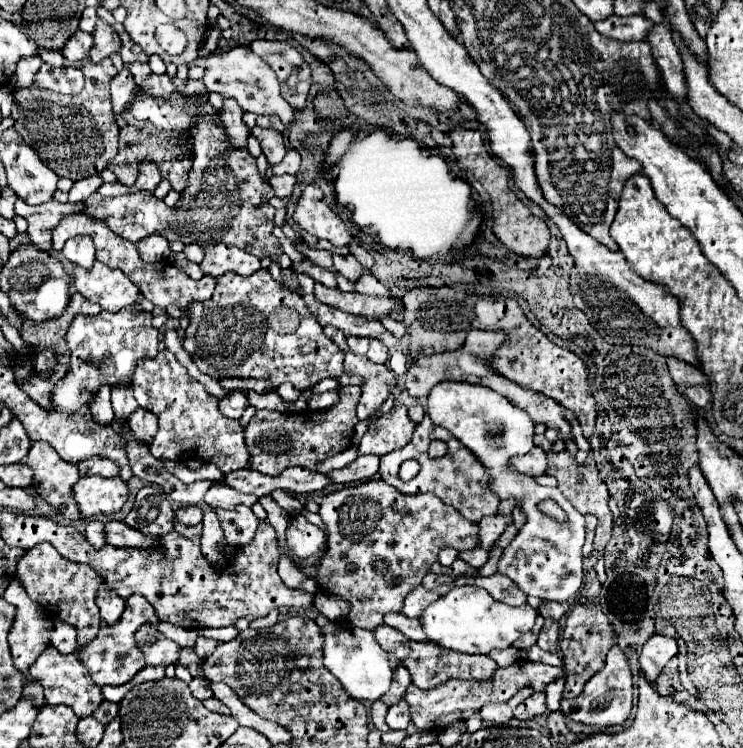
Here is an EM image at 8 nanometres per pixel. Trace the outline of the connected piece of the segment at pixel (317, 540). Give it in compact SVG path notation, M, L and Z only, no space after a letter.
M295 514L289 518L285 536L287 536L287 546L290 551L302 560L316 555L327 542L327 536L323 530L307 522L303 514Z

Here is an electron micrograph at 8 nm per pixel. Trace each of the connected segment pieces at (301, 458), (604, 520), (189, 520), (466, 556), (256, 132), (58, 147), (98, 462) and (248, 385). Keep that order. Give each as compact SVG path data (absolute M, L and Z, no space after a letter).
M341 386L339 402L327 410L303 410L297 414L285 414L277 410L257 410L245 428L245 444L251 454L251 470L261 474L281 474L281 470L293 466L305 466L315 470L315 464L349 448L353 440L353 428L357 424L357 402L361 398L361 386Z
M535 436L535 442L543 442L541 448L547 450L547 458L549 458L549 468L547 468L547 474L555 476L559 480L559 490L569 498L569 502L581 512L581 514L593 514L599 524L597 524L597 532L595 532L595 550L603 550L605 544L609 542L609 538L613 536L613 514L607 506L607 500L609 500L609 492L607 492L607 486L605 482L599 478L599 472L595 468L595 460L593 456L587 458L585 466L579 466L575 462L573 456L569 456L567 452L559 452L559 454L551 454L551 442L547 442L545 436Z
M185 506L185 508L179 508L179 510L175 512L175 516L177 516L177 520L179 520L181 524L185 524L185 526L195 526L195 524L201 522L203 512L201 512L199 506Z
M473 548L473 550L465 550L465 552L459 552L459 558L465 560L469 566L473 568L479 568L485 564L485 560L489 558L489 550L483 550L483 548Z
M255 126L255 128L251 130L251 134L259 140L261 150L263 150L263 154L267 156L269 164L277 164L277 162L283 160L283 156L285 156L287 150L285 150L283 134L281 134L281 132L275 132L275 130L263 130L263 128Z
M105 58L99 64L85 60L81 69L85 74L85 90L81 94L65 96L45 88L17 88L13 90L15 100L11 108L11 118L15 120L13 128L37 152L41 162L45 162L55 174L75 182L101 174L101 170L107 168L117 154L119 134L109 102L109 82L113 74L117 74L111 58Z
M87 458L85 462L79 462L77 466L79 466L81 476L97 474L97 476L103 476L103 478L111 478L111 476L119 474L117 464L107 460L107 458Z
M223 378L221 386L227 390L255 390L255 392L265 392L267 384L261 380L245 380L245 378Z

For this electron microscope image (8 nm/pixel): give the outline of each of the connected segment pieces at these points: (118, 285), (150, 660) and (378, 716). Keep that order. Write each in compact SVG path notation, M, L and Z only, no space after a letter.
M95 262L91 270L75 266L73 280L79 294L107 312L119 312L137 302L139 288L121 270L109 268L103 262Z
M145 624L141 626L141 630L137 630L135 642L145 654L147 666L169 666L179 658L179 644L165 638L159 630L153 630L151 624Z
M377 700L377 702L371 704L371 720L373 720L375 728L379 728L379 730L383 730L383 732L389 730L389 726L387 726L387 722L385 722L385 714L387 714L387 706L385 706L381 700Z

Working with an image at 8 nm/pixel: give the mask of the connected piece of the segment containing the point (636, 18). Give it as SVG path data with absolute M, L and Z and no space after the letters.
M611 14L609 18L595 22L595 28L601 34L617 40L647 40L647 34L653 28L653 22L643 14L633 14L633 16Z

